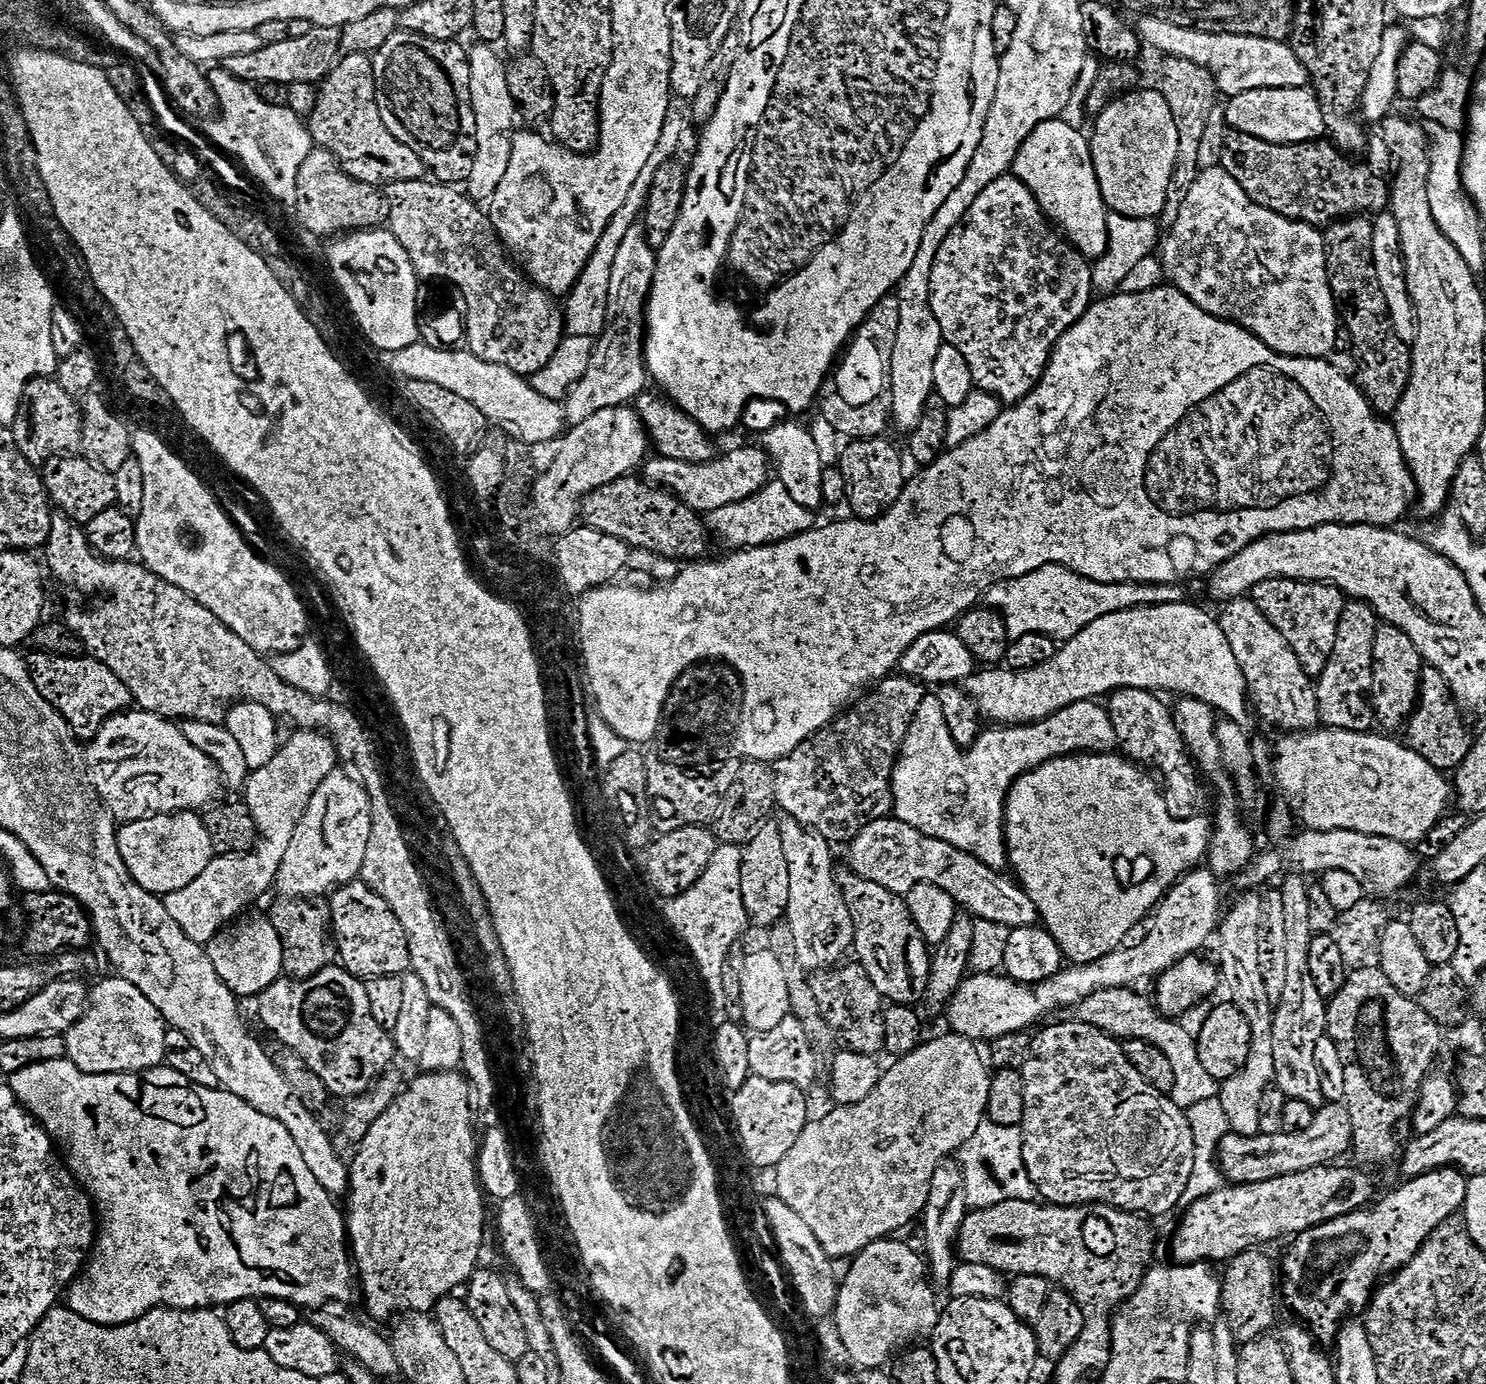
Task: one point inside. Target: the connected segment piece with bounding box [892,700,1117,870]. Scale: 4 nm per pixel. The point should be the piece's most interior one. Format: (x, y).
(933, 789)

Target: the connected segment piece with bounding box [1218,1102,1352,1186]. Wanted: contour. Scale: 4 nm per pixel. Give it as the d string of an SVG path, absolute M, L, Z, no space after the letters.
M1328 1102L1316 1112L1314 1122L1310 1122L1306 1130L1281 1130L1278 1134L1259 1136L1224 1136L1218 1149L1218 1163L1223 1179L1229 1185L1257 1184L1270 1178L1282 1178L1286 1174L1298 1174L1302 1170L1323 1168L1351 1147L1352 1123L1347 1108L1340 1102Z

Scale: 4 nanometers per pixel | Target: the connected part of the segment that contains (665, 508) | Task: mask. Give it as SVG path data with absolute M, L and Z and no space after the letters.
M629 474L583 497L578 505L578 516L583 527L610 534L610 538L626 542L629 549L641 548L669 561L679 561L679 556L685 556L688 562L699 561L708 548L709 533L705 521L671 493L636 478Z

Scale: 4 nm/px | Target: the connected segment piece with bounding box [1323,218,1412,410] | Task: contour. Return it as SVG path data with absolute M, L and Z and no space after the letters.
M1345 218L1327 225L1323 233L1324 253L1328 267L1328 281L1332 297L1336 299L1342 328L1348 331L1352 344L1356 347L1356 364L1360 369L1354 375L1355 383L1368 400L1377 409L1395 409L1402 394L1408 389L1408 375L1412 369L1412 350L1409 341L1398 338L1392 325L1392 319L1386 306L1386 298L1380 289L1376 272L1372 269L1372 220L1368 218Z

